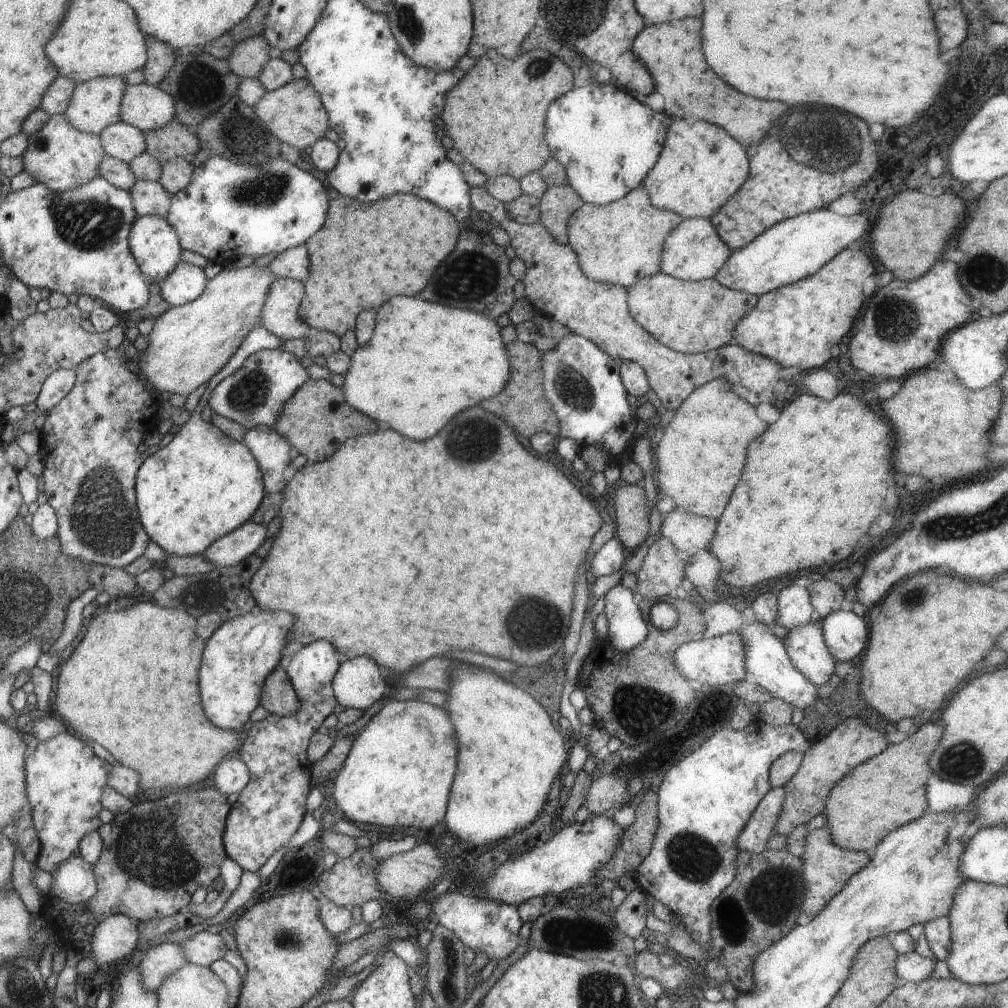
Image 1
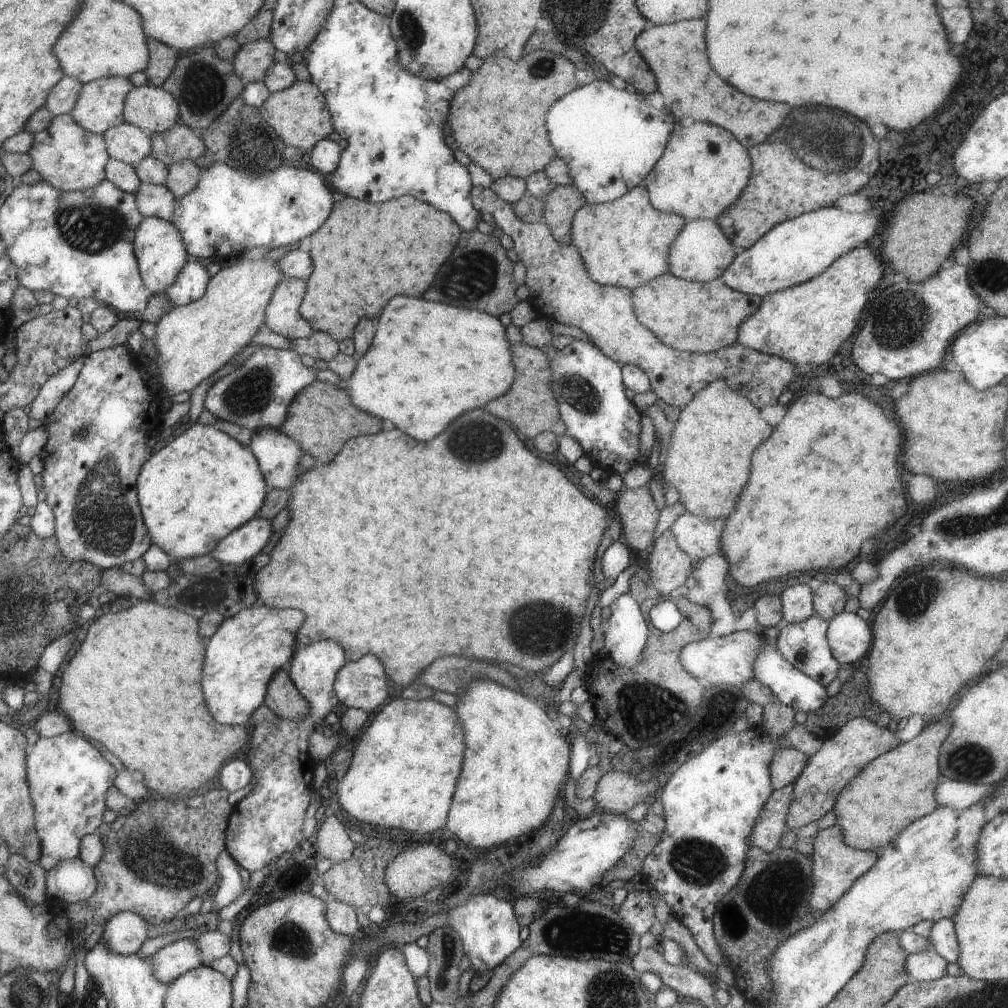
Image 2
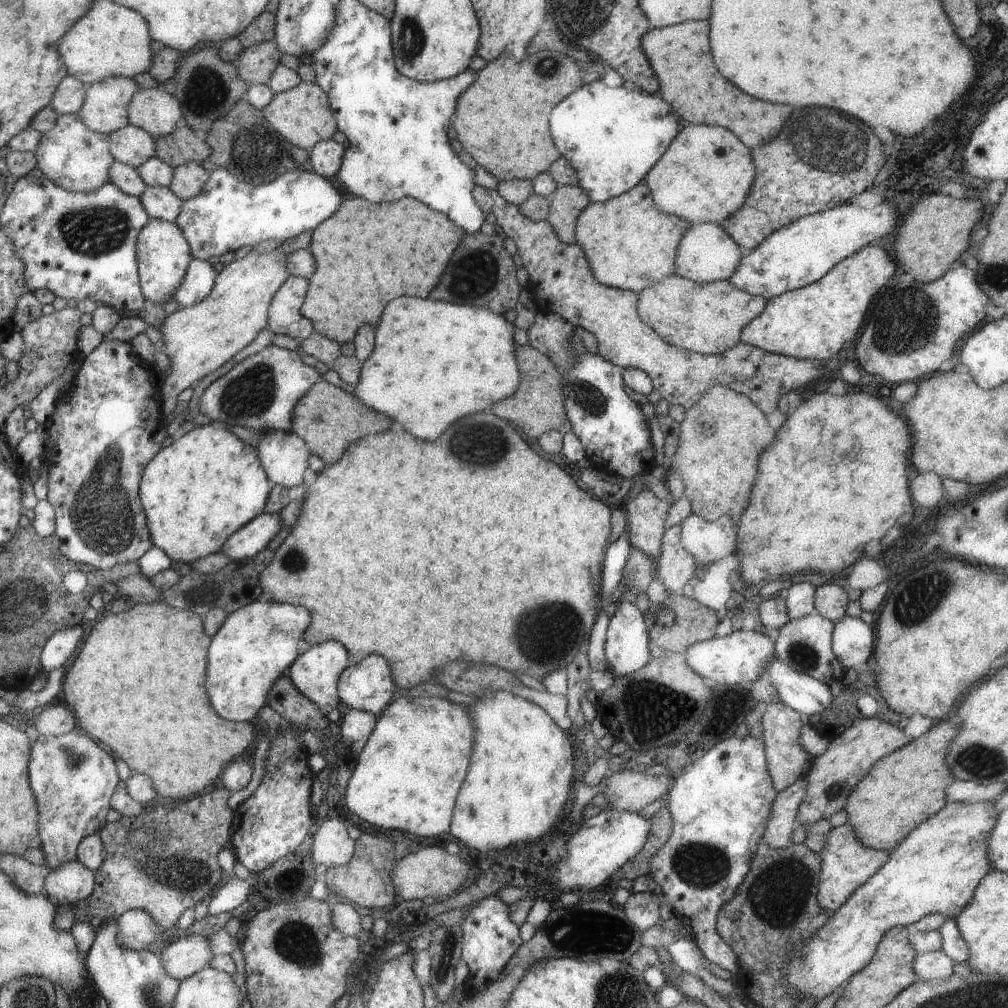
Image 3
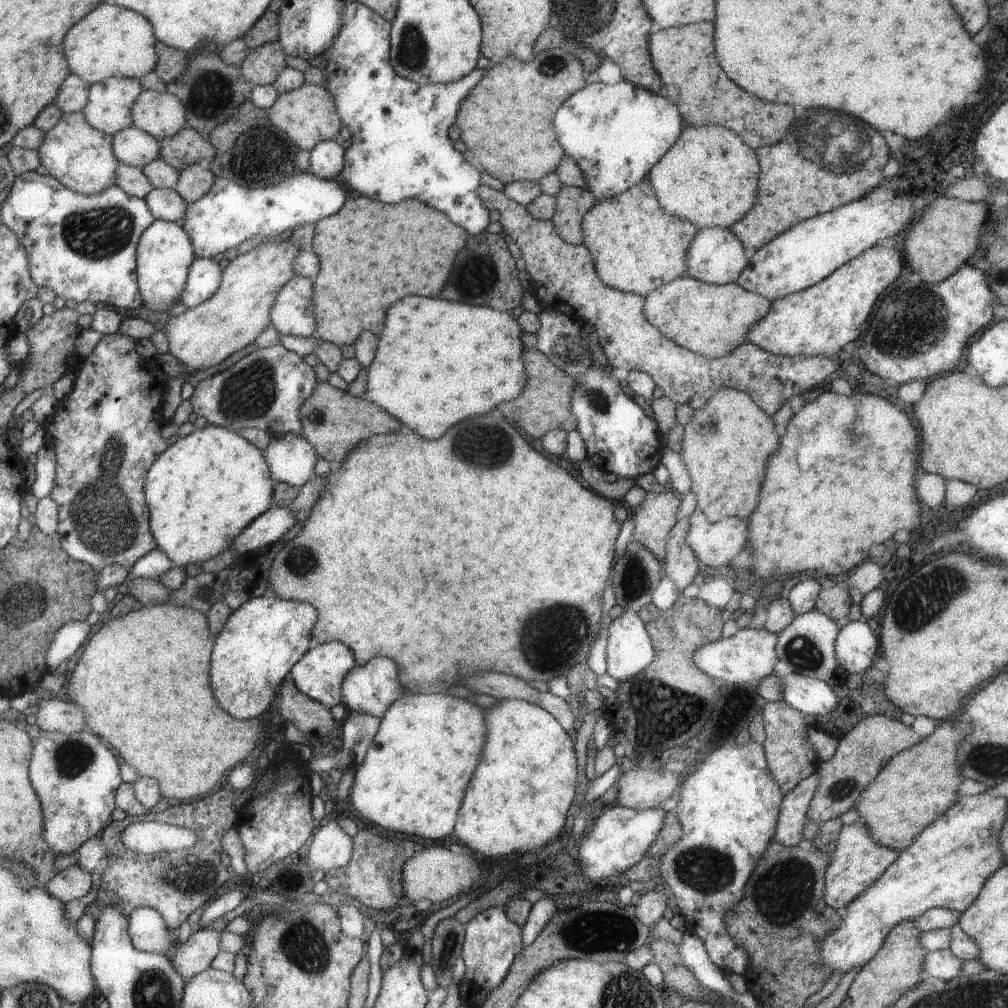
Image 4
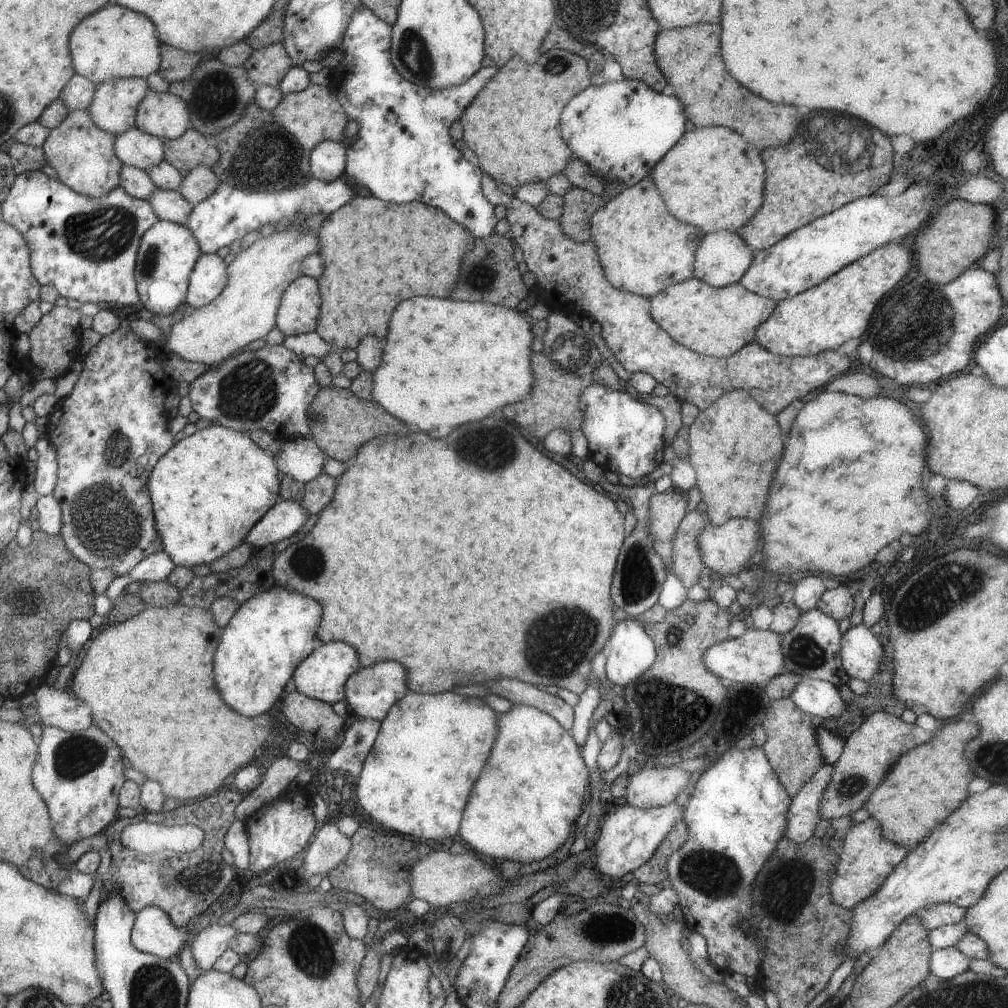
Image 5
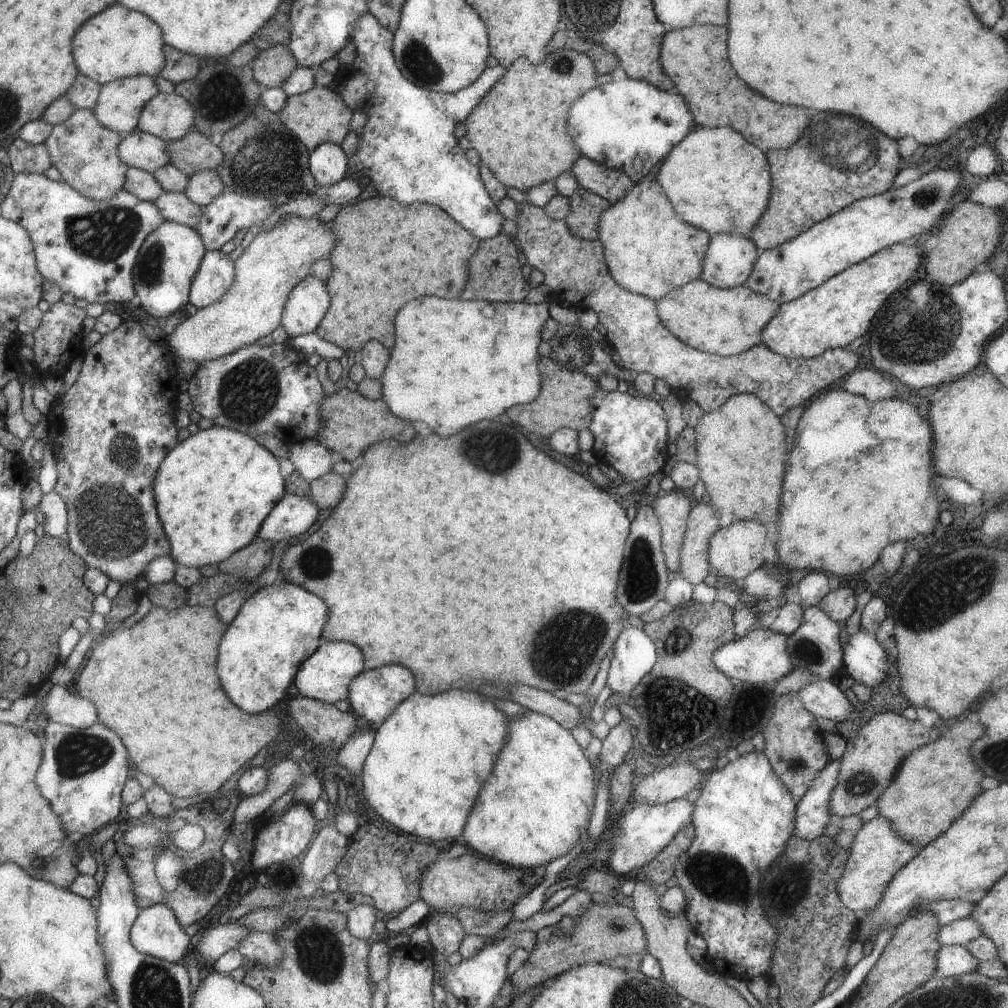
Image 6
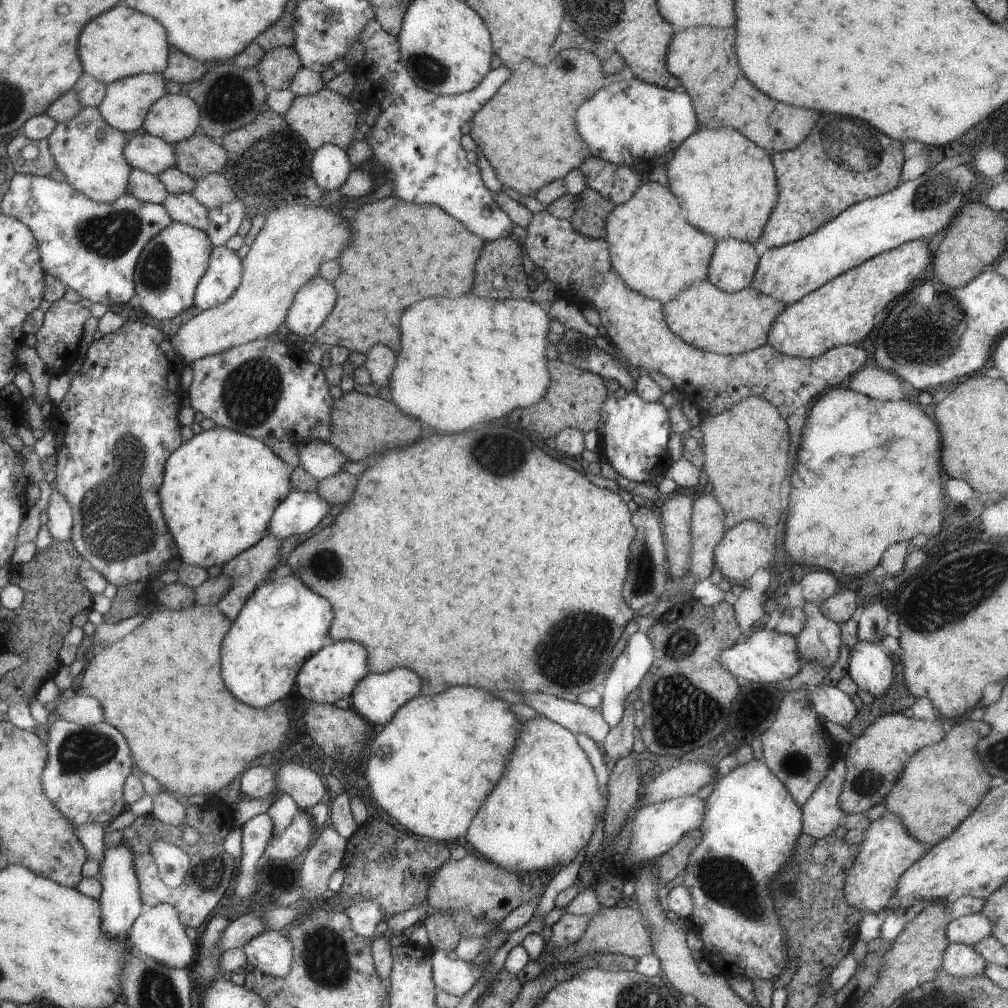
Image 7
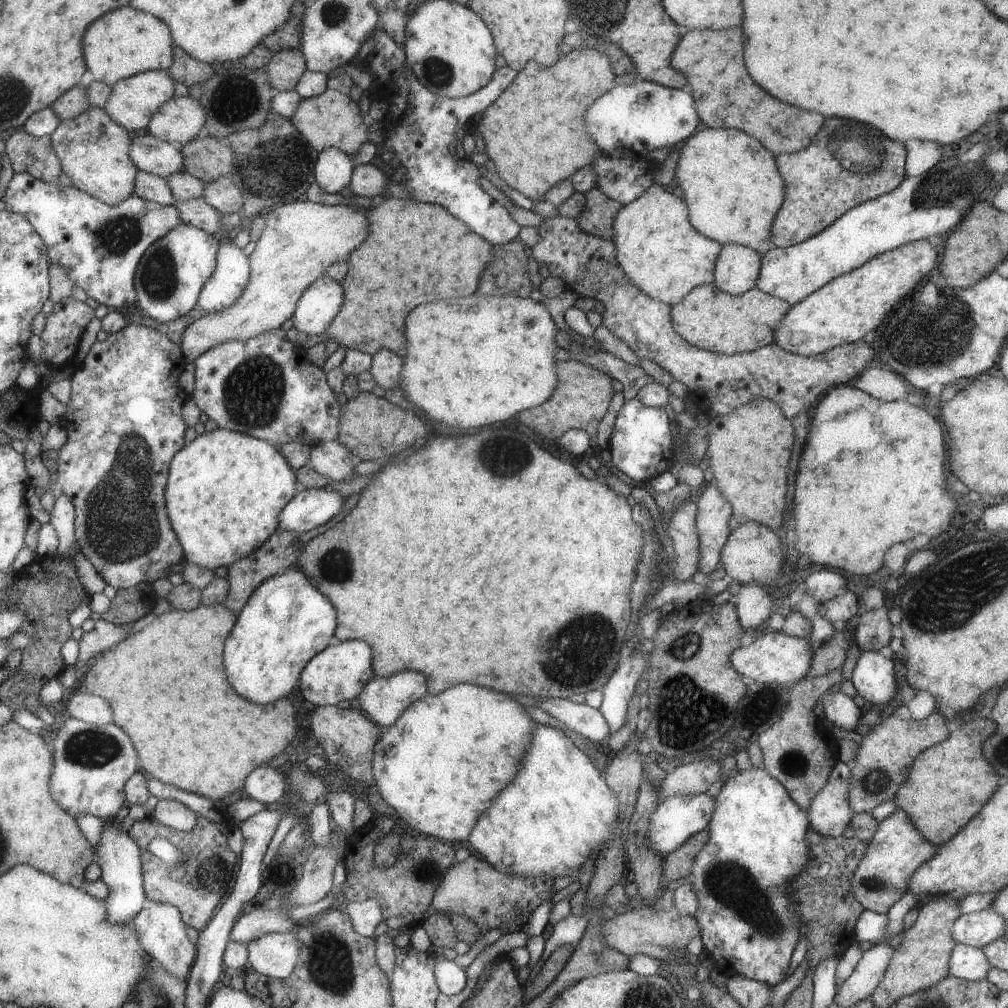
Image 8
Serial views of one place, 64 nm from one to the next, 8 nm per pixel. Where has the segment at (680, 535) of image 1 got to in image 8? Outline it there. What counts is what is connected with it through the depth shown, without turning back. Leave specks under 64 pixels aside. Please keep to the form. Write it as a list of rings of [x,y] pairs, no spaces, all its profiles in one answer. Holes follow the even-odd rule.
[[[749,521],[736,529],[732,529],[732,535],[729,537],[728,543],[721,552],[721,564],[732,580],[738,584],[755,583],[760,578],[768,578],[768,580],[778,580],[782,576],[782,544],[780,538],[774,530],[770,530],[768,526],[762,526],[755,521]]]

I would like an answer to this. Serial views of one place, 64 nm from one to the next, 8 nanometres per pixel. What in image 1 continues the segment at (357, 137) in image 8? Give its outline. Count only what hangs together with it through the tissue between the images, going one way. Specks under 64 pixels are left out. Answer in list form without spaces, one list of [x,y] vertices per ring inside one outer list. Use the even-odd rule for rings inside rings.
[[[293,78],[282,88],[266,91],[254,108],[262,122],[268,125],[281,142],[299,148],[304,154],[309,151],[316,140],[324,137],[324,132],[330,128],[329,111],[325,108],[320,93],[307,78]]]

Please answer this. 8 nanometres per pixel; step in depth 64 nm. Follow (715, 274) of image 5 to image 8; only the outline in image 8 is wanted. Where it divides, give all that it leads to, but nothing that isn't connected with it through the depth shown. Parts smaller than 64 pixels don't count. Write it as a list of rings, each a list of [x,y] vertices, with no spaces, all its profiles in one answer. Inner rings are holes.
[[[722,244],[714,284],[730,295],[742,295],[757,287],[763,256],[756,249],[740,244]]]

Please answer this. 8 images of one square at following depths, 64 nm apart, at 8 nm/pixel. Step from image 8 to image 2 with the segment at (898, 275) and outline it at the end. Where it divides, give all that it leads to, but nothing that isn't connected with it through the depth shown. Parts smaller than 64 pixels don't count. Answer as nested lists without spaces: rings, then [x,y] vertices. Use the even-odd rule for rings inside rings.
[[[871,247],[855,248],[842,255],[816,278],[775,292],[773,295],[766,295],[758,310],[741,324],[737,342],[763,353],[782,357],[794,364],[828,362],[832,356],[835,356],[834,350],[838,350],[840,344],[844,340],[848,340],[852,336],[852,332],[856,330],[860,314],[862,314],[864,306],[868,305],[868,300],[872,298],[870,292],[878,290],[878,282],[882,280],[882,274],[886,270],[883,264],[884,262],[878,260],[876,252]]]

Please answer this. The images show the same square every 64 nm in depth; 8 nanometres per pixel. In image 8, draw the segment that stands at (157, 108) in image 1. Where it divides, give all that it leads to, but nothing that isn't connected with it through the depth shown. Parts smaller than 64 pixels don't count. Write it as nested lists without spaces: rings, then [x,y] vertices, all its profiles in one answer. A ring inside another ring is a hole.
[[[174,96],[166,100],[150,120],[150,134],[163,142],[182,146],[198,138],[208,114],[200,101],[193,97]]]

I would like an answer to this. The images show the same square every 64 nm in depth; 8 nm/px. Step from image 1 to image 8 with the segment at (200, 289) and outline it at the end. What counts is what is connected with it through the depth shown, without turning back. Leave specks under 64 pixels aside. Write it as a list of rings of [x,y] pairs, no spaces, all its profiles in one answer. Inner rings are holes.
[[[222,242],[217,253],[217,269],[202,288],[197,307],[205,313],[230,308],[245,292],[251,271],[244,249],[233,243]]]

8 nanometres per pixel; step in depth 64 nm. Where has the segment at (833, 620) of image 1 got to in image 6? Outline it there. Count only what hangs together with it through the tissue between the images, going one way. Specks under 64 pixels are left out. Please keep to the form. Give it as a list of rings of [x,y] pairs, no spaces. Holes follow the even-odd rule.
[[[859,630],[848,636],[844,654],[844,671],[856,682],[871,688],[885,683],[889,671],[886,652],[872,634]]]

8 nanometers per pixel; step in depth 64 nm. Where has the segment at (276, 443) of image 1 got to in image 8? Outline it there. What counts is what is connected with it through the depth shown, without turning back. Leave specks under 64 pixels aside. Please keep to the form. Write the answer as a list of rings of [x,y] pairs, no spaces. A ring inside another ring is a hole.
[[[325,441],[310,447],[310,460],[306,466],[316,470],[324,478],[342,482],[357,476],[354,466],[360,462],[344,444]]]

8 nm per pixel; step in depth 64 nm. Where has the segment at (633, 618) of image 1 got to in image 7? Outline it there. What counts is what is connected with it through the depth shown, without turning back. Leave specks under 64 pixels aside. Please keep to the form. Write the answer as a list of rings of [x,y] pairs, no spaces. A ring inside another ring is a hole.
[[[639,631],[634,633],[628,639],[622,653],[614,662],[614,665],[611,666],[607,678],[603,681],[604,693],[601,714],[611,728],[622,721],[626,702],[628,702],[627,697],[632,693],[632,690],[638,690],[644,676],[652,668],[652,662],[654,662],[654,646],[652,642],[648,639],[647,634],[642,634]]]

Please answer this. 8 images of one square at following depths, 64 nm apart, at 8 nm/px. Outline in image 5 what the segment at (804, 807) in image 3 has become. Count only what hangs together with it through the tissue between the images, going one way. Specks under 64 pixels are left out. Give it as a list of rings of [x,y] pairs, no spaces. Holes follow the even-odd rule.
[[[886,711],[872,713],[843,742],[842,756],[833,764],[832,779],[826,787],[824,799],[821,800],[821,818],[837,819],[860,810],[869,802],[870,796],[881,786],[893,764],[902,755],[935,736],[936,734],[926,732],[916,723],[906,723],[901,717]]]

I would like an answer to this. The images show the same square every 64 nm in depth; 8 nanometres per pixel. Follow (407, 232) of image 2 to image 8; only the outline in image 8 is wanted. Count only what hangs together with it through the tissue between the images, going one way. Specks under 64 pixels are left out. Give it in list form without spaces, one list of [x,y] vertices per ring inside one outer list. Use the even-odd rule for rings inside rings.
[[[398,196],[382,199],[370,207],[370,240],[350,256],[350,272],[342,280],[346,288],[346,304],[334,316],[333,323],[325,332],[318,334],[321,342],[334,340],[338,346],[357,349],[367,354],[388,348],[391,352],[404,352],[404,324],[406,316],[418,306],[434,300],[450,300],[470,296],[478,288],[478,278],[486,264],[492,260],[492,244],[484,237],[472,232],[462,220],[452,216],[449,210],[433,204],[418,203],[412,199],[398,200]]]

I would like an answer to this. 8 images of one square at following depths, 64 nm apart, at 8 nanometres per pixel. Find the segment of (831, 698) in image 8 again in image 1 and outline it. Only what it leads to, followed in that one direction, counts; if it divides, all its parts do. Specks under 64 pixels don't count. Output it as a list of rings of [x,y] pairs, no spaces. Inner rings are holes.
[[[749,620],[748,626],[737,633],[745,640],[745,665],[748,669],[749,679],[758,683],[762,688],[771,692],[774,697],[783,700],[794,710],[804,710],[814,706],[818,696],[819,685],[808,680],[798,669],[797,665],[791,660],[786,644],[779,637],[776,637],[765,624]]]

